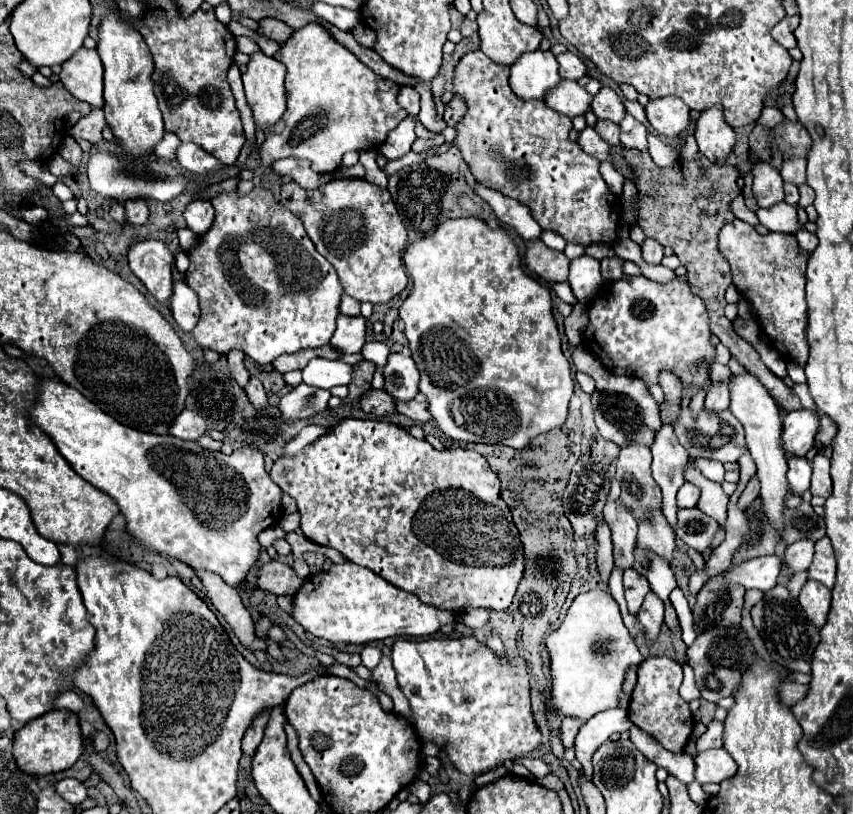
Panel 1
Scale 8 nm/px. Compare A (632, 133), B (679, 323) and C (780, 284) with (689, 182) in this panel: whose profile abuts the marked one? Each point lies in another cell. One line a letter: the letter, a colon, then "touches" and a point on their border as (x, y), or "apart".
A: touches (635, 149)
B: touches (703, 303)
C: touches (721, 252)

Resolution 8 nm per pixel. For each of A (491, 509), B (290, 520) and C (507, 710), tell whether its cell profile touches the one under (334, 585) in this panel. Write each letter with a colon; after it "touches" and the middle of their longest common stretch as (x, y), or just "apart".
A: touches (400, 587)
B: apart
C: touches (413, 637)

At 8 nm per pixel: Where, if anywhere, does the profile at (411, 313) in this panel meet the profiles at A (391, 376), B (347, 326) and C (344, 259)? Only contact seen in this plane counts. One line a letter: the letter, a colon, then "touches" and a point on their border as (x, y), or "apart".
A: touches (418, 371)
B: apart
C: touches (402, 261)

